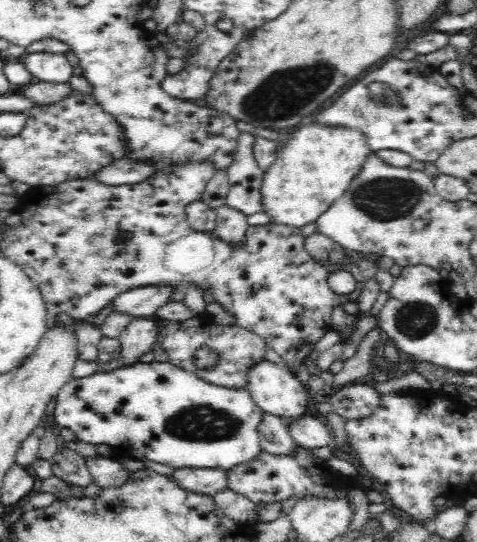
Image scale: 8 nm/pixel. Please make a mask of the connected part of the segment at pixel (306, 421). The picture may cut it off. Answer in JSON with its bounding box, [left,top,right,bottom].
[287,416,333,449]

